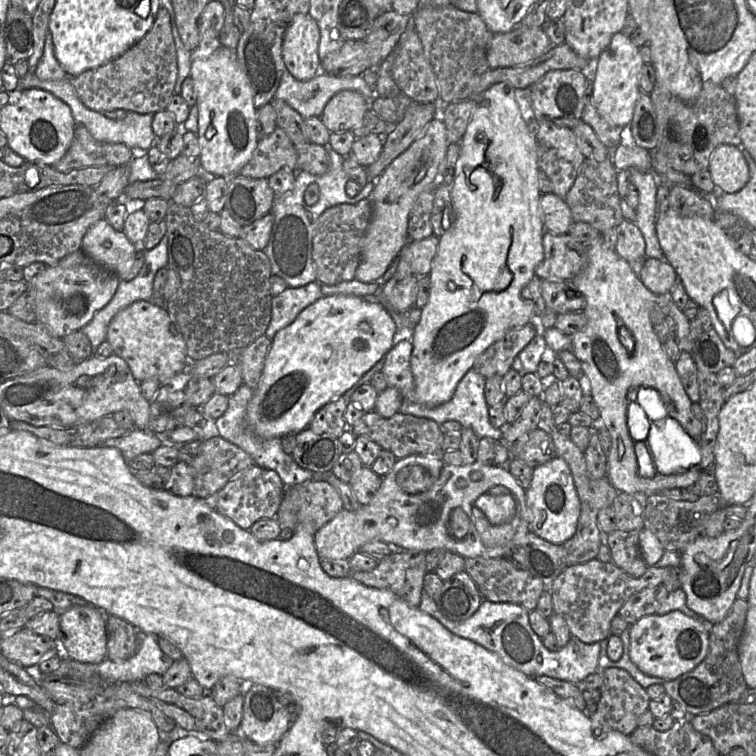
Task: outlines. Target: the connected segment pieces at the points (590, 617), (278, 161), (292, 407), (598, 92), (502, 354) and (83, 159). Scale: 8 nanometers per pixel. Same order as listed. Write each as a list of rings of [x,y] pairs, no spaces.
[[[593,559],[568,566],[546,590],[551,594],[554,613],[565,619],[571,635],[585,644],[592,644],[609,637],[612,620],[618,616],[621,607],[633,594],[646,588],[663,585],[668,577],[674,575],[679,578],[679,567],[652,566],[648,567],[641,577],[634,578],[612,561],[604,563]]]
[[[280,128],[260,139],[250,161],[239,174],[249,178],[268,179],[282,168],[297,172],[297,152],[288,135]]]
[[[341,294],[323,296],[318,299],[316,302],[301,311],[290,325],[279,330],[274,338],[271,339],[272,344],[266,356],[258,386],[247,408],[247,421],[250,428],[256,435],[265,439],[282,438],[290,434],[296,434],[308,428],[315,413],[321,407],[335,398],[341,397],[378,361],[385,357],[395,344],[396,332],[397,328],[394,320],[391,318],[389,312],[377,301],[369,301],[363,297],[346,296]]]
[[[621,32],[613,35],[609,45],[595,60],[595,78],[592,81],[590,99],[608,123],[621,128],[630,124],[640,93],[639,76],[643,66],[639,48]]]
[[[532,324],[509,330],[502,339],[491,345],[475,360],[472,369],[486,379],[505,376],[512,368],[514,359],[536,334]]]
[[[76,123],[70,147],[53,167],[59,172],[68,172],[86,167],[128,166],[136,154],[125,144],[94,139],[85,126]]]

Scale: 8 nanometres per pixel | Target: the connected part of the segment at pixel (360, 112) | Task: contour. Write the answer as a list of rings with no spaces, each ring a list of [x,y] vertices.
[[[343,90],[328,101],[320,119],[331,133],[353,131],[361,125],[370,107],[360,93]]]

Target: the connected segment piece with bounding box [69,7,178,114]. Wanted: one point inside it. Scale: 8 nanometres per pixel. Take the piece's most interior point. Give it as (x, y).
(142, 80)

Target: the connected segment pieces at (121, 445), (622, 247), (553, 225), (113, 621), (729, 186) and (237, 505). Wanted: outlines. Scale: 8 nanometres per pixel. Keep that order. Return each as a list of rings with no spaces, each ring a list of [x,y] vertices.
[[[133,429],[122,437],[109,439],[99,446],[114,447],[120,450],[125,461],[129,464],[136,456],[152,454],[163,442],[162,435],[156,435],[150,430]]]
[[[624,220],[617,227],[617,254],[623,258],[638,275],[647,259],[645,255],[645,240],[638,227],[633,222]]]
[[[554,193],[542,195],[539,208],[545,232],[555,235],[568,234],[573,218],[565,201]]]
[[[108,616],[106,619],[106,658],[121,661],[132,657],[139,647],[139,632],[140,630],[131,623],[115,616]]]
[[[729,144],[721,145],[713,151],[708,170],[716,190],[723,193],[740,191],[750,178],[743,152]]]
[[[258,465],[241,472],[217,492],[215,510],[231,519],[239,527],[249,530],[260,519],[275,518],[286,492],[286,486],[277,472]]]

